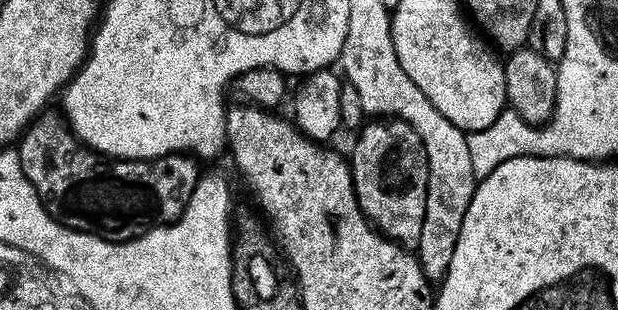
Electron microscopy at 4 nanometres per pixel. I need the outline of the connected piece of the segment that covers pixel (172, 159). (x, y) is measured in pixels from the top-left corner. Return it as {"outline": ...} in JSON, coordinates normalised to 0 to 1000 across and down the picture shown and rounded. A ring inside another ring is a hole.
{"outline":[[[74,361],[53,400],[42,410],[28,448],[26,481],[32,542],[39,568],[58,606],[71,671],[81,694],[112,742],[136,732],[141,755],[157,755],[167,768],[209,774],[251,729],[273,723],[293,703],[311,619],[320,600],[324,571],[322,526],[309,500],[267,497],[264,510],[225,516],[194,510],[183,526],[178,561],[172,561],[173,513],[157,490],[139,490],[133,523],[126,523],[129,461],[118,419],[104,390],[99,365]]]}

